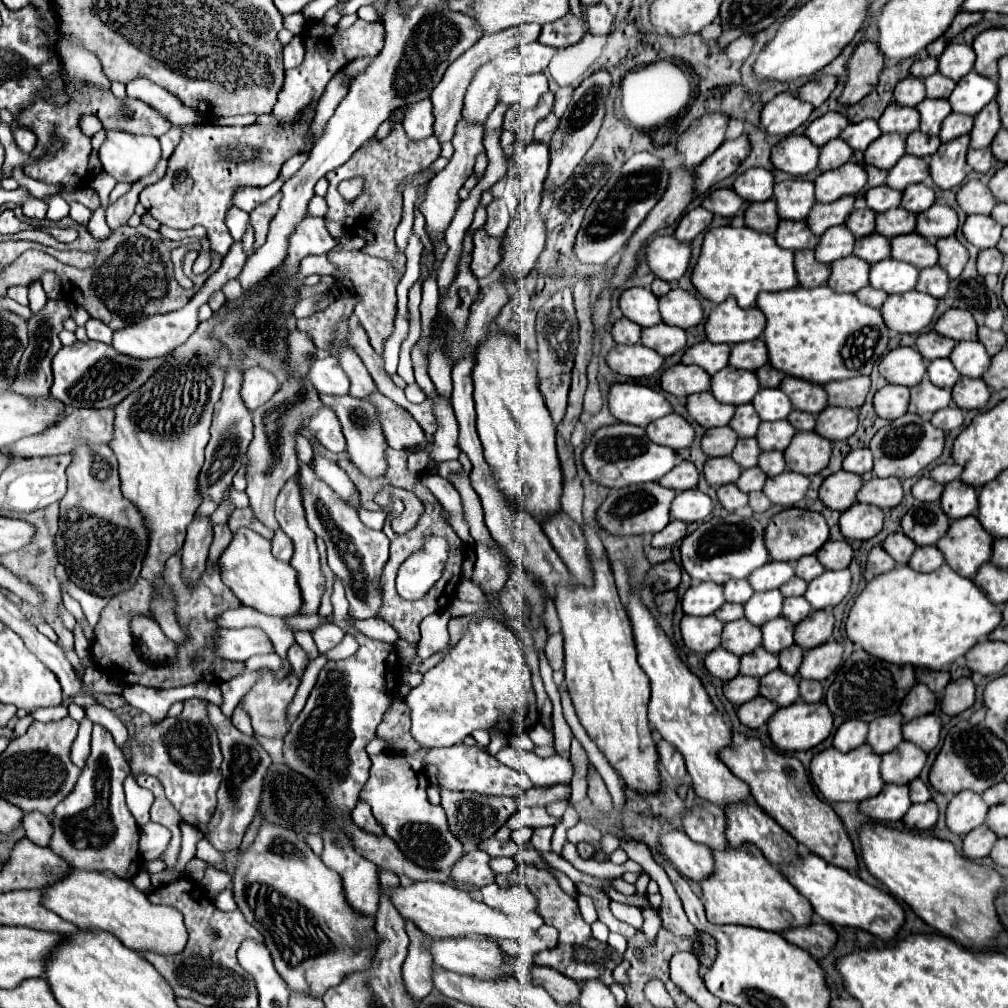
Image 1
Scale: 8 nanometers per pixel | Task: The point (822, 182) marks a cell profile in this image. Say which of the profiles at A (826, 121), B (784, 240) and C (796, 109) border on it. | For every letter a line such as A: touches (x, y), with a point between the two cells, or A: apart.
A: apart
B: apart
C: apart

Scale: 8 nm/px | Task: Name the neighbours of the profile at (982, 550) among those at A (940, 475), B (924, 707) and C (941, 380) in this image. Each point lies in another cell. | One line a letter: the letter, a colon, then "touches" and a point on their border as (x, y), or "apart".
A: apart
B: apart
C: apart

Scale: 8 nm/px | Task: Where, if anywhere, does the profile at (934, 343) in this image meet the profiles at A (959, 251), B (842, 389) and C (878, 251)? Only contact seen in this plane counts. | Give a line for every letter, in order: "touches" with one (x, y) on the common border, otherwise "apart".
A: apart
B: apart
C: apart

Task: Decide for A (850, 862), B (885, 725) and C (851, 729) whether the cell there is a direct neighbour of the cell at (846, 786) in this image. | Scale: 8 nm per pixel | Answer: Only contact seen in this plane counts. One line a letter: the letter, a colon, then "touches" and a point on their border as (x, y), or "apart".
A: touches (817, 791)
B: touches (871, 749)
C: touches (849, 750)

